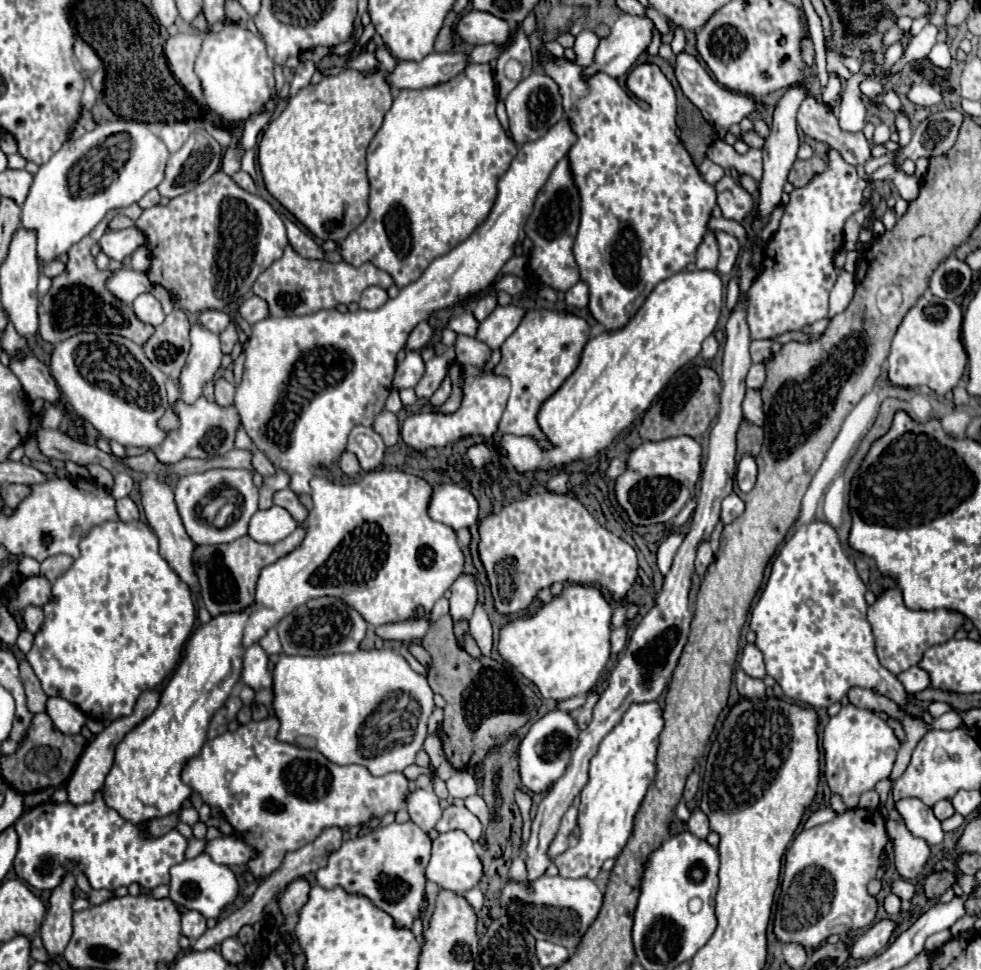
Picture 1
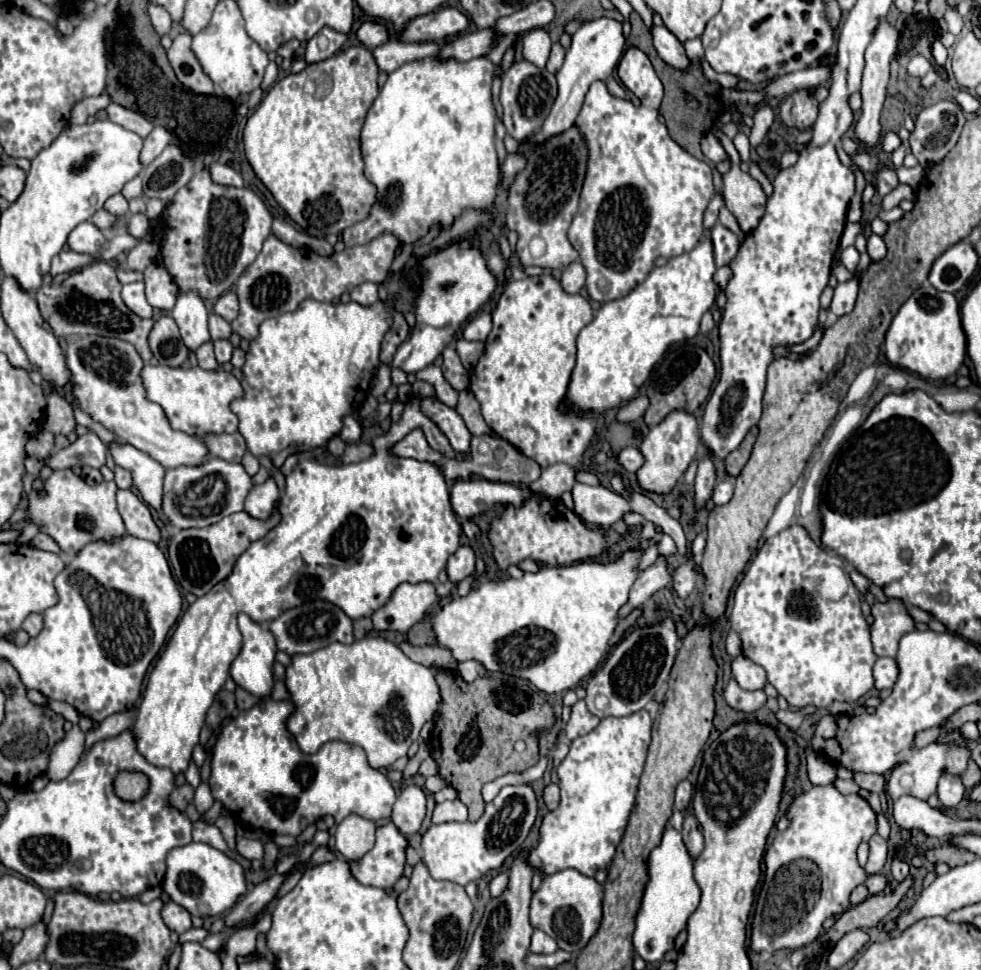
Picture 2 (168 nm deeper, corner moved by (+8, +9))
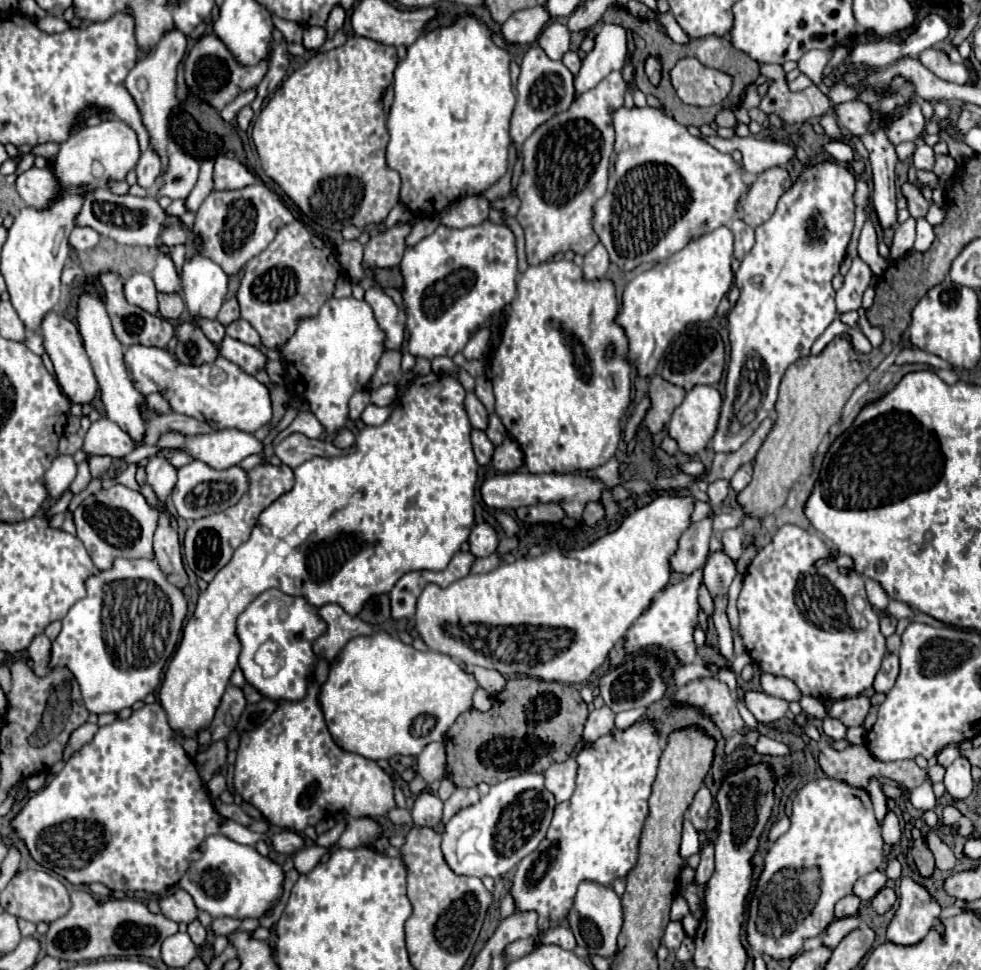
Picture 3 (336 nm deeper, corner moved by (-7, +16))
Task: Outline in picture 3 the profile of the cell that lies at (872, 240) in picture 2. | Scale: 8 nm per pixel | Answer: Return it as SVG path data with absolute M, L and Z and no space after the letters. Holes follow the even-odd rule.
M907 218L895 228L895 238L891 246L891 260L899 260L913 250L915 242L915 218Z

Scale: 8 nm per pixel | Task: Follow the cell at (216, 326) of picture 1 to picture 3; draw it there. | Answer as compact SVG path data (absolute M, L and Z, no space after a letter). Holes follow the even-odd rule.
M235 320L227 326L227 336L239 340L239 342L245 342L245 344L251 344L251 346L261 346L261 338L259 334L255 332L255 328L251 324L247 324L245 320Z

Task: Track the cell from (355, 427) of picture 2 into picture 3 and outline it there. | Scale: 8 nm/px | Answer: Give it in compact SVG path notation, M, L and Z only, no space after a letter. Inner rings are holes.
M363 390L363 392L355 392L349 400L349 418L351 420L359 420L361 412L365 410L365 406L369 404L369 392Z

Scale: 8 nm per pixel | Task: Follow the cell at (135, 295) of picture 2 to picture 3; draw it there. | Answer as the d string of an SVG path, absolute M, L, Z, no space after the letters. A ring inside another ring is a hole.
M133 274L127 278L123 294L129 304L135 304L149 314L157 314L157 290L149 274Z

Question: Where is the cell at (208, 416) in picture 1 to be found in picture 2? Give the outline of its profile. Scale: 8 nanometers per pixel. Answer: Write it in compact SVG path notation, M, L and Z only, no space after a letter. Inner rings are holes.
M146 365L144 387L148 391L148 399L162 405L172 427L178 431L184 431L192 437L238 431L238 417L230 411L230 401L240 397L244 391L240 381L232 373L226 373L224 369L204 371L200 367L180 369L164 365Z

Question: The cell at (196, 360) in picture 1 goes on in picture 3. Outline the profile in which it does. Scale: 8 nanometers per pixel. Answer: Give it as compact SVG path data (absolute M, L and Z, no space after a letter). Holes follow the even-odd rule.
M193 254L185 260L181 272L183 300L193 316L215 318L225 294L227 294L227 274L211 258Z

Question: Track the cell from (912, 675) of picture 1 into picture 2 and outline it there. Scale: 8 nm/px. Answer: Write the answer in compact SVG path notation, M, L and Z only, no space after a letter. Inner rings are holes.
M880 657L874 665L874 685L876 689L890 689L898 679L898 663L892 657Z

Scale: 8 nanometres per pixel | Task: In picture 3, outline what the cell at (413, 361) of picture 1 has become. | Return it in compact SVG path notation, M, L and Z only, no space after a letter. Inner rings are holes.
M491 220L461 230L441 224L431 236L423 238L415 246L405 248L399 268L403 276L403 312L407 314L405 328L409 332L407 352L429 360L437 356L451 358L465 348L471 334L479 330L491 318L493 312L501 310L513 300L517 278L515 236L505 224L493 224Z

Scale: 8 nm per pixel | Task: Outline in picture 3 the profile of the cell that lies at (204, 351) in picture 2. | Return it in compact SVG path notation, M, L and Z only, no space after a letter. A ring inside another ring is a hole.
M193 318L193 322L203 330L203 334L213 340L217 346L221 344L223 336L225 336L225 328L217 322L217 320L209 320L209 318Z

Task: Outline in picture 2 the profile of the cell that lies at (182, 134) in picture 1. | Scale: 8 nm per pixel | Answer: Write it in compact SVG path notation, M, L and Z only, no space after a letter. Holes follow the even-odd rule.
M156 125L156 127L152 129L152 133L150 133L150 135L146 137L146 141L144 141L144 149L142 149L142 155L140 155L144 167L146 167L154 157L158 157L158 155L164 151L164 147L170 143L170 139L172 139L172 133L170 133L166 127Z

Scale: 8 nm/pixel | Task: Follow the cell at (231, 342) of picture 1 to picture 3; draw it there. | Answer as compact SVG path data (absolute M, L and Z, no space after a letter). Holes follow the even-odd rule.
M225 336L221 340L219 352L223 358L231 360L233 364L237 364L243 372L247 372L251 376L255 376L259 370L265 370L265 364L267 364L267 356L259 348L243 344L229 336Z

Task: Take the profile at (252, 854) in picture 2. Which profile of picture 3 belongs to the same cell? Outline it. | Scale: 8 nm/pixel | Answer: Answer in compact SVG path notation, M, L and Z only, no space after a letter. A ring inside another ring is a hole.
M281 830L271 836L271 844L281 854L293 854L305 846L305 838L291 830Z

